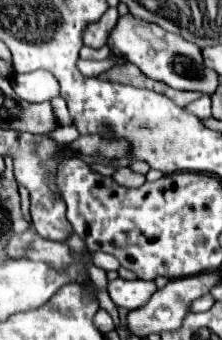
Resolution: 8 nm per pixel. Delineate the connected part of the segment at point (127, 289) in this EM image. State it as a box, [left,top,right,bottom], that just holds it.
[107,280,155,310]

